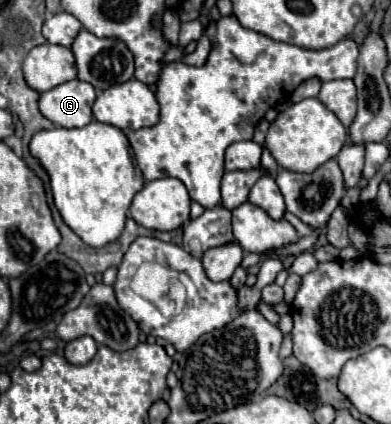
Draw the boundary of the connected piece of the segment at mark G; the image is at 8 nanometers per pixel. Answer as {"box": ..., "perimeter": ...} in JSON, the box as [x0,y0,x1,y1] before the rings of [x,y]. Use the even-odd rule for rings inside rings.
{"box":[39,79,93,127],"perimeter":[[[73,79],[41,93],[39,111],[59,127],[85,127],[93,119],[93,103],[93,85]]]}

